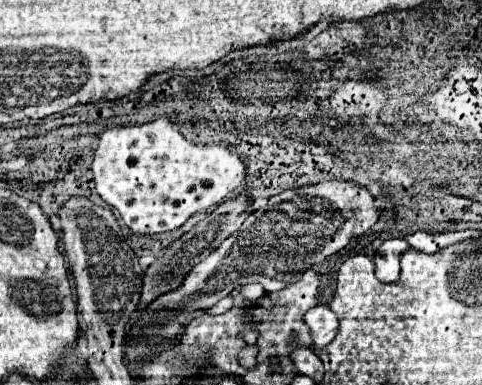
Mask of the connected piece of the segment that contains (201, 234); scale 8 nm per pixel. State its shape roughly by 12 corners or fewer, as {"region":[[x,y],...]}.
{"region":[[246,193],[208,213],[142,277],[138,309],[178,289],[240,229]]}

